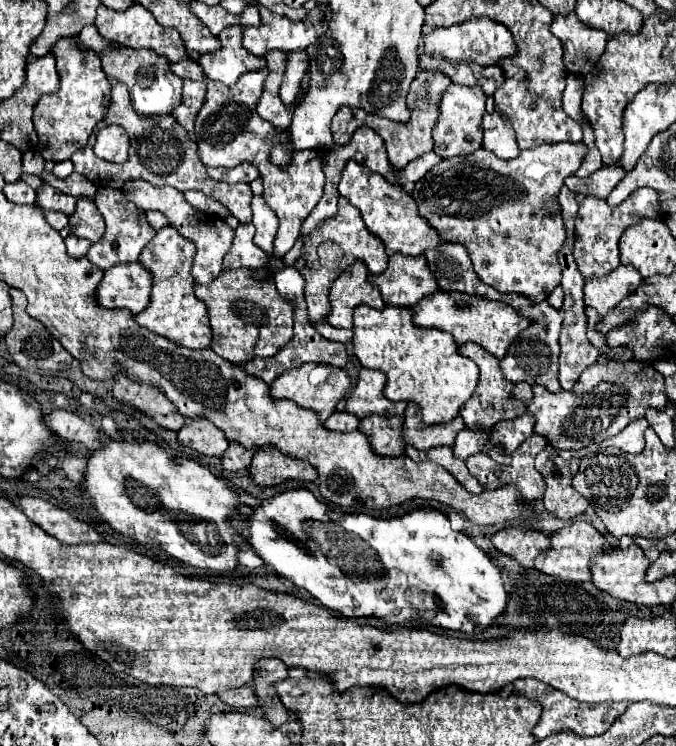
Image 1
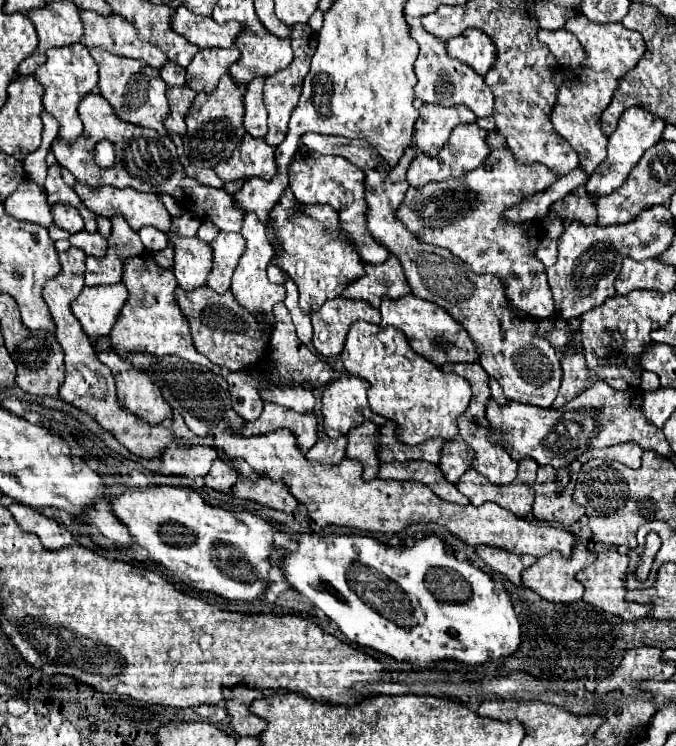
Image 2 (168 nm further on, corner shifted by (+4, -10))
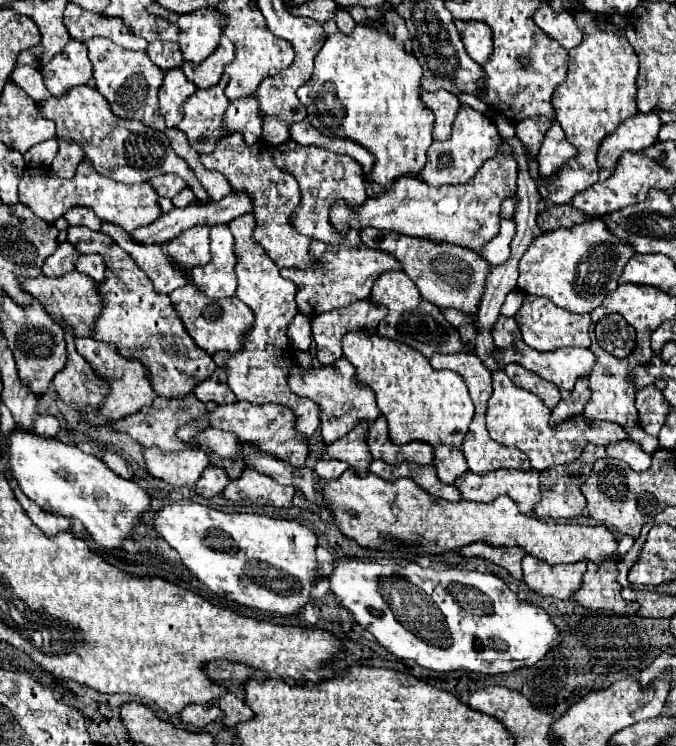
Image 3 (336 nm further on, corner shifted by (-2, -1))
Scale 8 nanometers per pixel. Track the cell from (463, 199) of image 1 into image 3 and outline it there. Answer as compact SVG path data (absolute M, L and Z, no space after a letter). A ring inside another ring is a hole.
M504 143L498 153L488 159L478 173L464 185L442 185L432 187L418 177L400 177L384 193L368 197L364 205L350 207L344 201L338 201L330 211L330 223L338 233L348 229L386 229L410 237L430 237L436 241L448 241L454 245L468 247L472 251L482 249L492 237L496 237L500 228L500 205L516 189L518 163L512 155L512 149Z

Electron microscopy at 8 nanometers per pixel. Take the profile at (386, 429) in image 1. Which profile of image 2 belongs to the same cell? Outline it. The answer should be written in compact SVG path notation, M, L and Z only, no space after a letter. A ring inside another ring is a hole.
M364 422L346 434L348 436L346 456L362 462L364 480L374 480L380 470L380 458L376 458L376 434L380 434L380 428L372 422Z

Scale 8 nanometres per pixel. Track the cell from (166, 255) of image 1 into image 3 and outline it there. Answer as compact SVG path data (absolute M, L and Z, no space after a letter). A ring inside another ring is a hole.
M68 227L66 241L70 241L82 255L102 255L106 263L106 279L98 287L102 295L102 311L94 323L92 339L112 343L126 359L140 361L148 369L150 383L160 397L188 397L200 381L216 371L212 357L198 349L198 345L186 333L170 303L170 297L156 293L146 273L106 233L86 227Z

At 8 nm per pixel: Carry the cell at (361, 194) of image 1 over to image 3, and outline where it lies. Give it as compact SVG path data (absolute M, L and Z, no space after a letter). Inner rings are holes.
M286 141L282 145L272 147L272 157L274 157L274 165L278 165L278 169L294 175L294 179L300 185L302 205L298 205L298 209L294 211L294 217L292 217L294 229L298 229L298 233L302 233L302 235L308 235L312 239L318 239L318 241L324 241L330 245L338 245L344 239L352 241L352 245L360 245L360 233L356 233L356 229L350 229L350 233L340 235L340 233L334 233L334 227L328 221L328 213L330 213L330 207L334 205L334 201L344 199L352 207L358 207L366 201L366 197L368 197L366 183L364 183L362 167L358 165L358 161L354 161L348 155L330 153L326 149L302 147L294 141Z

